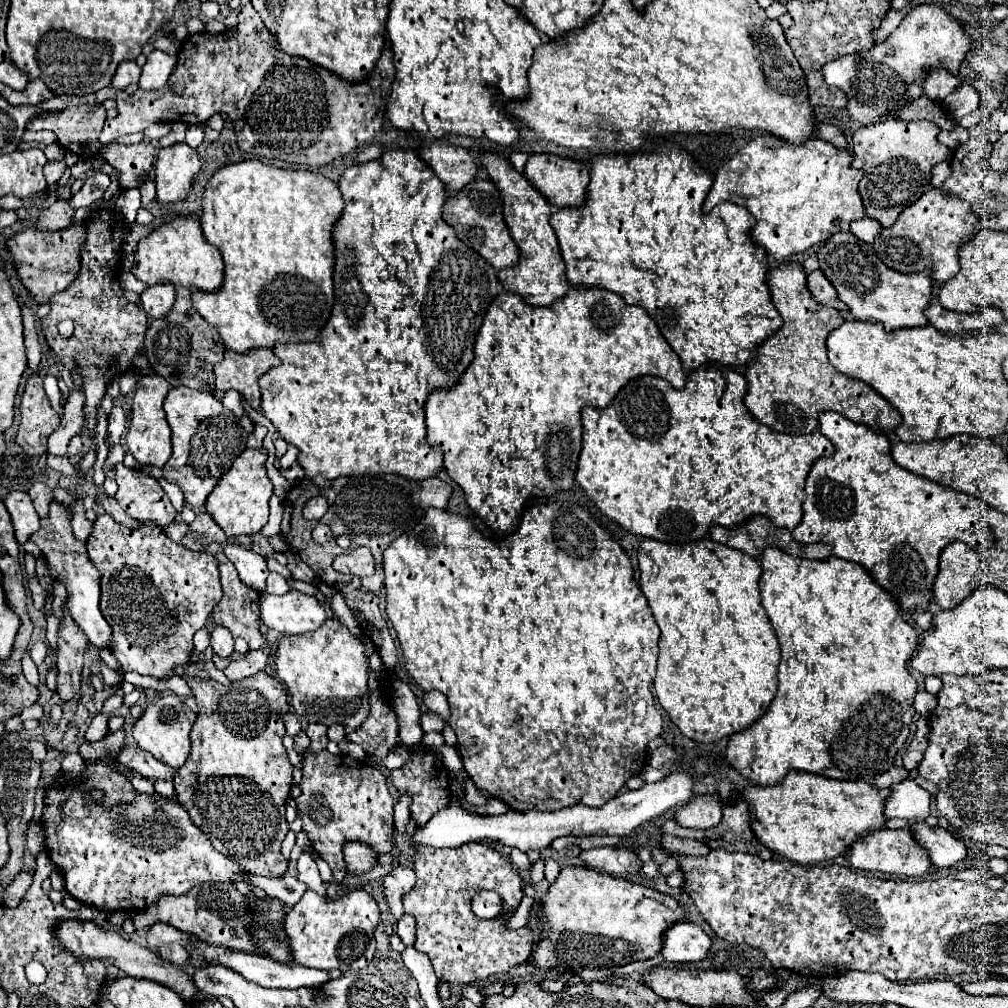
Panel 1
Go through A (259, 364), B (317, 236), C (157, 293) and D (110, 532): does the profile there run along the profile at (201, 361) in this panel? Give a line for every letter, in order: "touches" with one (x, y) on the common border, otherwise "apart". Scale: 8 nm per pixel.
A: touches (213, 371)
B: touches (206, 319)
C: touches (170, 308)
D: apart

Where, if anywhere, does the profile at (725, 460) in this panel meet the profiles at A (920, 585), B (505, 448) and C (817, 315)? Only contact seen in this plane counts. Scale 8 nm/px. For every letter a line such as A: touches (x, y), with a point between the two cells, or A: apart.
A: touches (810, 470)
B: touches (610, 402)
C: touches (762, 422)

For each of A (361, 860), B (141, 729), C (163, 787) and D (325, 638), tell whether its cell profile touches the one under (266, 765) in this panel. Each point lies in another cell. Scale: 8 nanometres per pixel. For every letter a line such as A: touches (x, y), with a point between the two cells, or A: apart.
A: apart
B: touches (190, 742)
C: touches (173, 788)
D: touches (286, 689)

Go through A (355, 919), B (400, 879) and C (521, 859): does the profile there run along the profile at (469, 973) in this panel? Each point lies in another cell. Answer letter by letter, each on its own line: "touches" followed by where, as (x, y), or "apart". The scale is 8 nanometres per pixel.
A: apart
B: touches (410, 890)
C: touches (511, 863)

